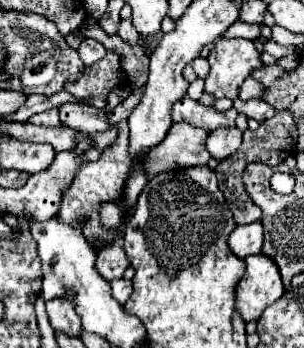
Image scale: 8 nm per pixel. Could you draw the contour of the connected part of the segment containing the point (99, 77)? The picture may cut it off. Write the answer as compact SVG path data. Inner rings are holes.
M108 52L98 64L88 66L78 82L66 84L64 90L80 98L83 103L104 108L106 92L110 92L114 84L122 84L122 82L126 82L126 74L120 68L120 56L114 52Z

